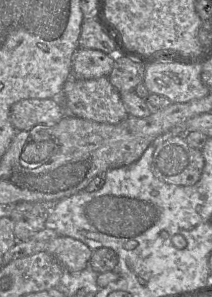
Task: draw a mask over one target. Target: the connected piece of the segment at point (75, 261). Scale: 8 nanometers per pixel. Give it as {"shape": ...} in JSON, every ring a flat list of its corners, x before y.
{"shape":[[58,236,47,243,46,252,58,260,64,271,80,272,90,263,93,250,77,239]]}

